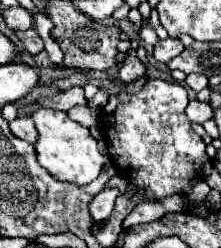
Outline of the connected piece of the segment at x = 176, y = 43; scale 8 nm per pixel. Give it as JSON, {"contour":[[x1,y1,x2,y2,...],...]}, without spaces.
{"contour":[[168,37,166,41,158,41,156,45,154,45,154,57,158,59,158,61,162,61,162,63,168,63,168,61,172,61,176,55,180,55,184,51,184,45,182,45,182,41,180,39,172,39,172,37]]}

